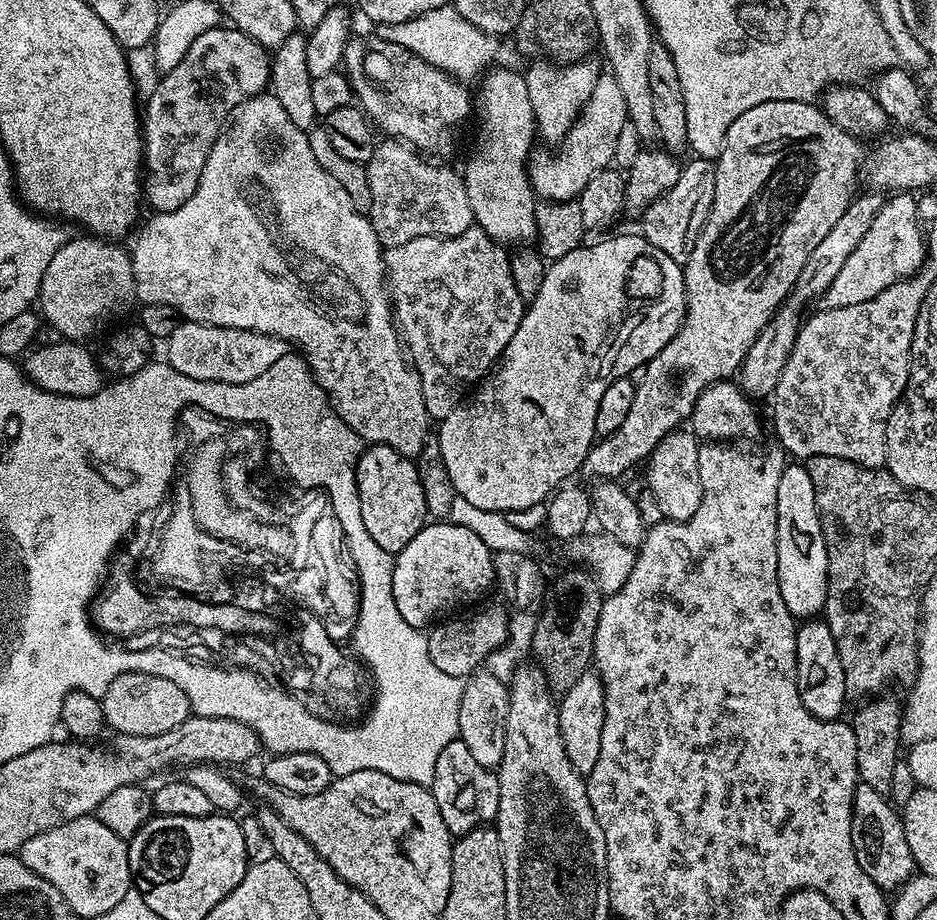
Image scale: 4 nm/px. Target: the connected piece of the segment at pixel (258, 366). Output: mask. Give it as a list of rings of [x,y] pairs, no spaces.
[[[184,320],[176,327],[174,334],[166,342],[168,356],[166,362],[178,374],[202,382],[222,382],[223,384],[241,384],[254,382],[258,374],[266,374],[278,358],[289,355],[287,340],[277,336],[267,336],[261,332],[251,332],[241,328],[223,328],[199,324],[193,320]]]

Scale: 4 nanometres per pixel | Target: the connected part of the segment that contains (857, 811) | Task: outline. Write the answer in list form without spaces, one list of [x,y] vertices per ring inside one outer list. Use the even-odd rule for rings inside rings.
[[[857,783],[852,803],[852,841],[854,854],[858,854],[858,866],[874,878],[874,882],[885,890],[901,888],[907,880],[917,875],[914,854],[906,842],[906,830],[901,813],[894,807],[889,797],[870,790],[870,786]]]

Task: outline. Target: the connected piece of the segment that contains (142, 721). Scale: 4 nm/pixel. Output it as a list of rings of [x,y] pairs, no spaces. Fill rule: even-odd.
[[[138,671],[120,674],[118,678],[112,680],[100,699],[105,725],[123,736],[152,737],[164,734],[192,714],[189,699],[174,682]]]

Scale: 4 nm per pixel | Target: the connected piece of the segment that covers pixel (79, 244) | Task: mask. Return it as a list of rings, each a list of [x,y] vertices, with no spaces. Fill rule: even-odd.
[[[91,234],[70,238],[54,254],[46,274],[42,274],[38,312],[68,342],[84,342],[87,336],[129,299],[133,299],[134,270],[129,249]]]

